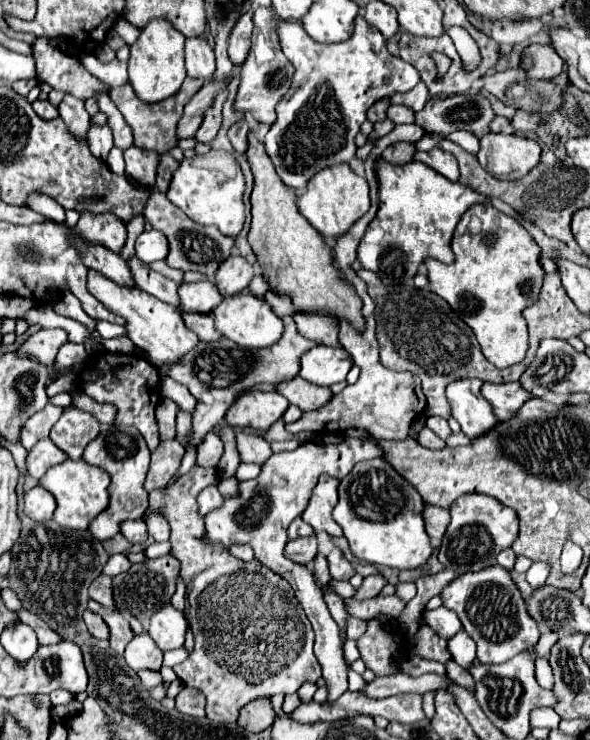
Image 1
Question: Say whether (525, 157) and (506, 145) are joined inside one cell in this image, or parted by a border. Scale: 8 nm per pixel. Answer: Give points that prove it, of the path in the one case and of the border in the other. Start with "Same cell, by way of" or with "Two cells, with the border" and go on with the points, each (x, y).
Same cell, by way of (513, 154)

